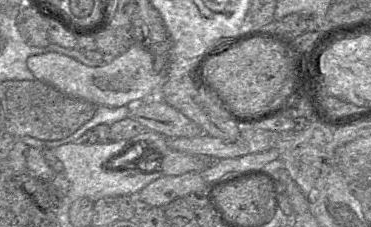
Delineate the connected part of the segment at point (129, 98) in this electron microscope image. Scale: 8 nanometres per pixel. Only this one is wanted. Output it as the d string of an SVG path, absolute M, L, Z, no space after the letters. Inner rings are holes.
M133 43L112 61L99 67L85 65L73 57L57 52L32 55L26 63L37 80L51 85L67 96L96 105L135 105L143 100L158 97L164 83L164 72L156 69L156 60L152 52L141 43Z

